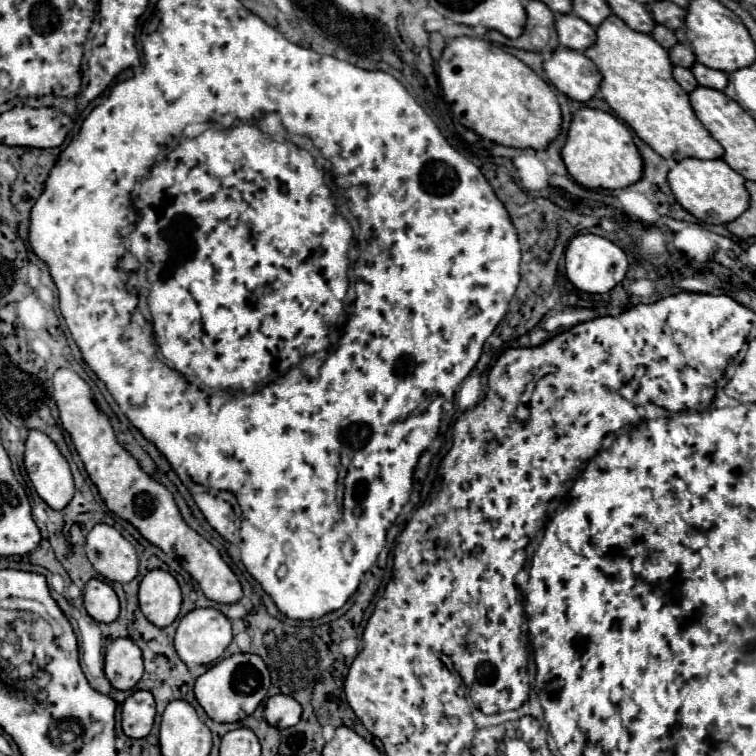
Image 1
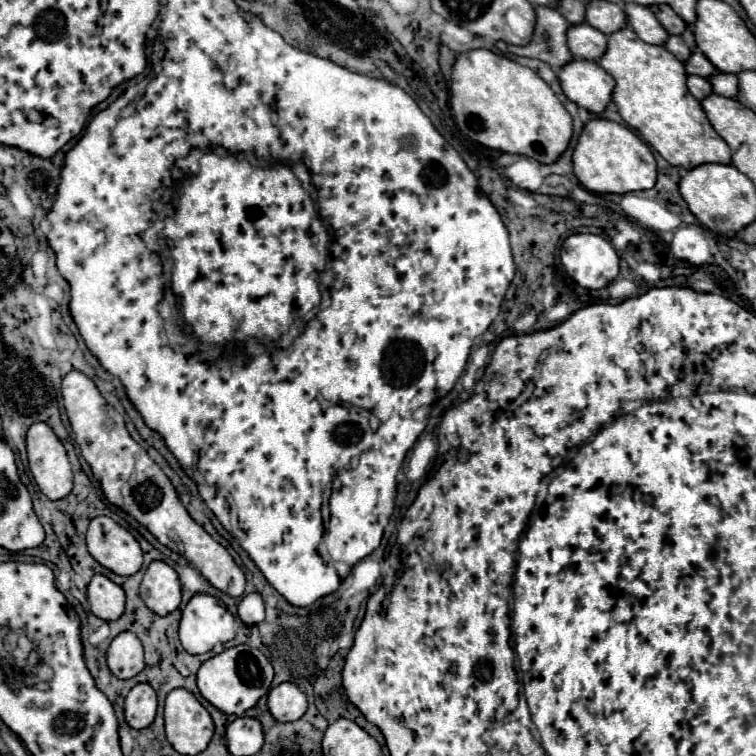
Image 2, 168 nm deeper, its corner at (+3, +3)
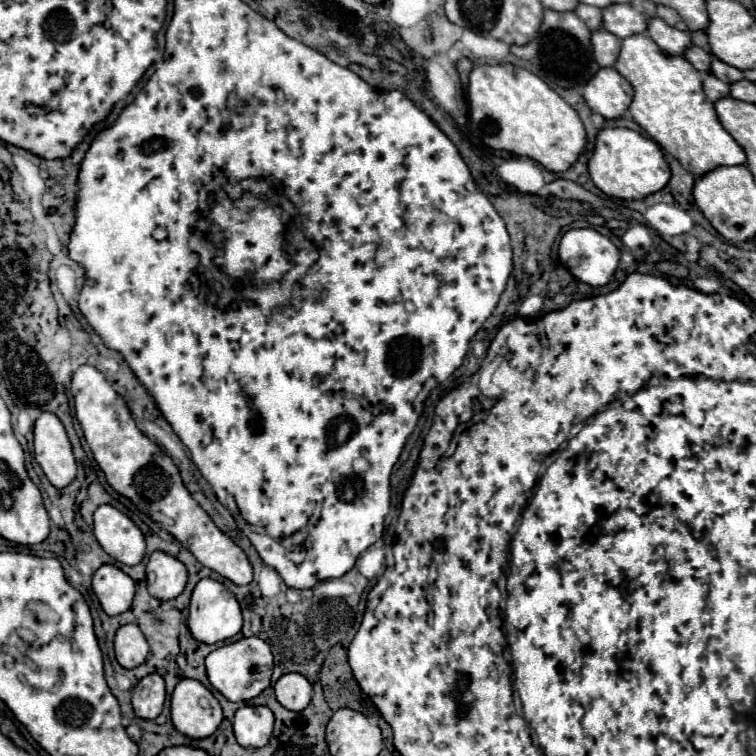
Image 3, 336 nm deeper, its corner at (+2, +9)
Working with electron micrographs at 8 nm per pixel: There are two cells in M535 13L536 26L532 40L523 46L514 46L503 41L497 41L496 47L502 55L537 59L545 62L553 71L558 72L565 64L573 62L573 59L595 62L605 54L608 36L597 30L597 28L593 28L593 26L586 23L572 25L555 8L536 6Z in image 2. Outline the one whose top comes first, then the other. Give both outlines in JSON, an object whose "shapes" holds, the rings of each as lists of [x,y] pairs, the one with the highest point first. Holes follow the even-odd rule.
{"shapes":[[[[536,6],[535,13],[536,26],[532,40],[523,46],[497,41],[496,47],[502,55],[537,59],[558,72],[574,59],[567,44],[567,32],[572,24],[555,8]]],[[[575,24],[567,32],[567,44],[574,59],[595,62],[605,54],[608,36],[589,24]]]]}

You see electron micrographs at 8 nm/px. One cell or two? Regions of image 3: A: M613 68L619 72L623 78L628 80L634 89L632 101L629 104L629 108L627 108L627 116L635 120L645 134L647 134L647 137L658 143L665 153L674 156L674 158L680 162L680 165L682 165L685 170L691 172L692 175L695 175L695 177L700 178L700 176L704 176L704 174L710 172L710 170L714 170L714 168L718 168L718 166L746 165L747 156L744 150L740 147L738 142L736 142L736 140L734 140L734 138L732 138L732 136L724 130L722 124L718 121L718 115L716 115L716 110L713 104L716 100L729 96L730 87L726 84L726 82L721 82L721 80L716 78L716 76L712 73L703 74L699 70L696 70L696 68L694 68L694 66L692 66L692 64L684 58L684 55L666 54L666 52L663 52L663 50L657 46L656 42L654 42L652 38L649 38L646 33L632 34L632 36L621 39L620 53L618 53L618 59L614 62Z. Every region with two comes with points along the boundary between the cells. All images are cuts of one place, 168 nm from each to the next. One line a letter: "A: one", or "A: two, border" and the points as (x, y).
A: two, border (704, 74), (701, 87), (705, 96), (712, 103)

